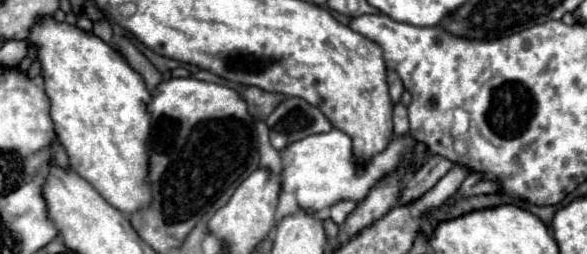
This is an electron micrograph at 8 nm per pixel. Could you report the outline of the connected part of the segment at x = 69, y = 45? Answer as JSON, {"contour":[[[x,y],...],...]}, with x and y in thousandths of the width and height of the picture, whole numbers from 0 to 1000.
{"contour":[[[63,67],[46,161],[49,177],[63,177],[63,240],[70,248],[77,366],[87,398],[83,453],[94,492],[94,531],[118,610],[121,665],[148,705],[196,823],[230,839],[247,815],[247,799],[254,799],[254,752],[247,752],[247,547],[254,539],[254,453],[247,453],[247,406],[257,366],[240,295],[162,130],[145,130],[131,98],[97,83],[94,67]]]}

